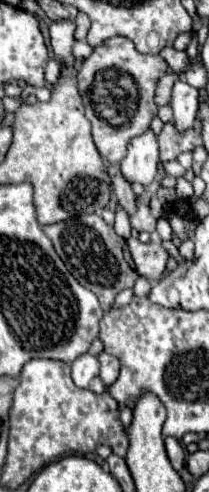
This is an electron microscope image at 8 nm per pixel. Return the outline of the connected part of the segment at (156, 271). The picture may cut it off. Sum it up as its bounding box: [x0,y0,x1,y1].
[126,237,170,281]

